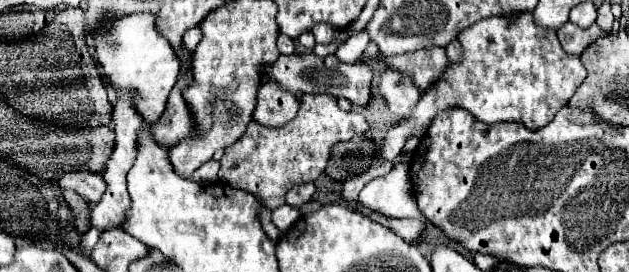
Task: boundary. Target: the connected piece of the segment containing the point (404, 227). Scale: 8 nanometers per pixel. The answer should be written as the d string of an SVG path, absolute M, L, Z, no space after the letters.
M363 207L363 213L365 213L367 217L371 217L373 221L385 225L385 227L391 227L393 233L397 233L399 237L403 237L403 239L409 241L409 243L417 243L421 231L425 229L419 221L413 221L413 219L389 219L389 217L379 215L379 213L375 213L375 211L369 211L369 209L365 209L365 207Z

